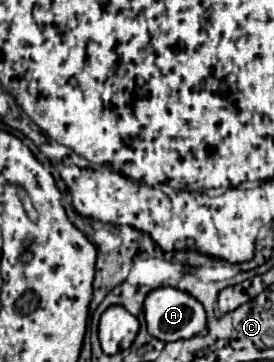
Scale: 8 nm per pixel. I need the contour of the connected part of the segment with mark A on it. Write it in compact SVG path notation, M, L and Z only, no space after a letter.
M171 286L155 288L145 298L145 320L147 330L151 336L163 340L163 342L175 342L175 340L187 340L203 332L205 328L205 308L199 300L195 300L191 294L181 292Z

